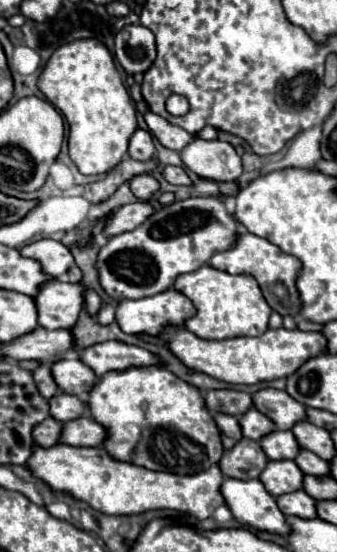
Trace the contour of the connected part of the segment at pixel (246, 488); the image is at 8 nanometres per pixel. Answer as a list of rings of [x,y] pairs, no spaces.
[[[224,478],[220,494],[230,508],[234,520],[254,526],[258,530],[286,534],[290,532],[286,516],[278,512],[274,496],[270,496],[260,480],[234,480]]]

